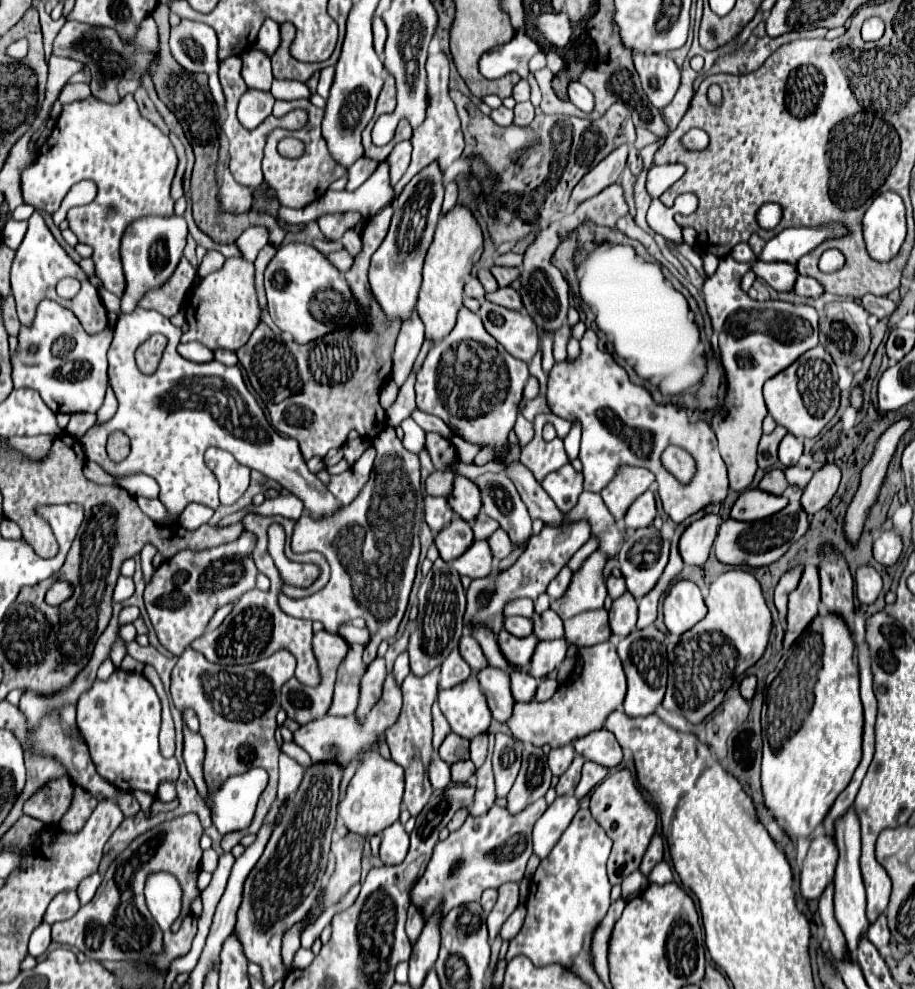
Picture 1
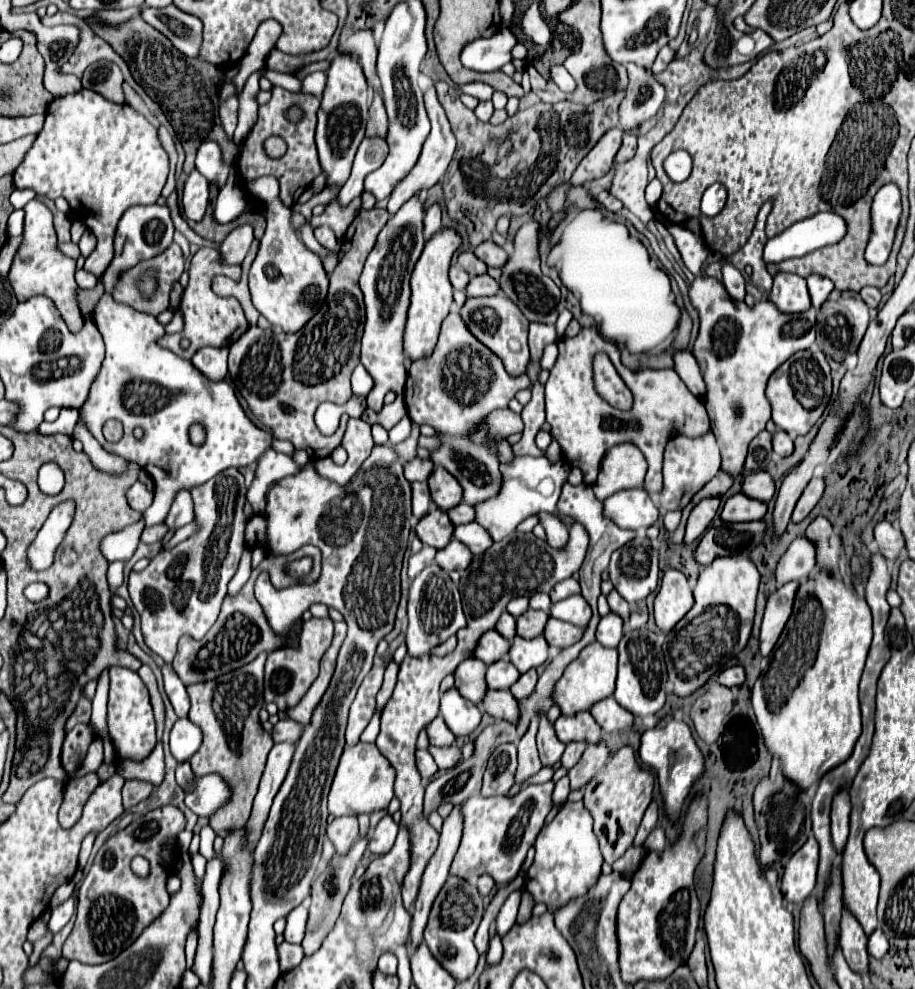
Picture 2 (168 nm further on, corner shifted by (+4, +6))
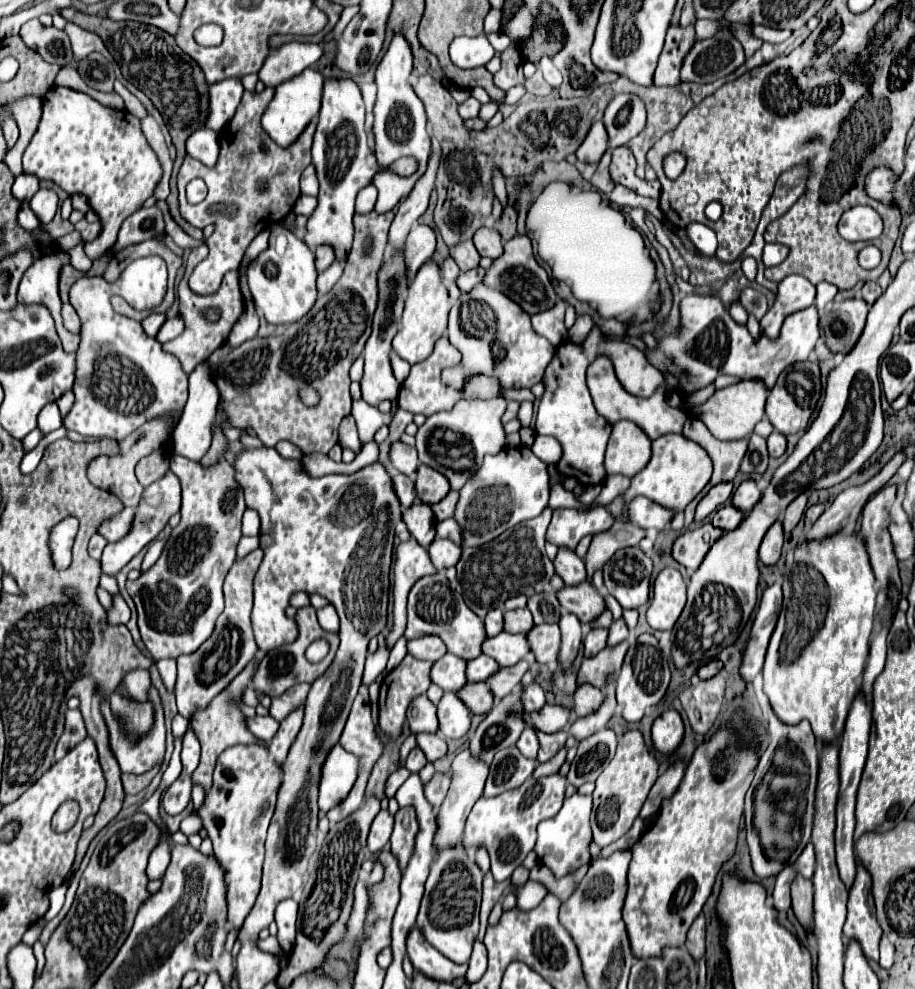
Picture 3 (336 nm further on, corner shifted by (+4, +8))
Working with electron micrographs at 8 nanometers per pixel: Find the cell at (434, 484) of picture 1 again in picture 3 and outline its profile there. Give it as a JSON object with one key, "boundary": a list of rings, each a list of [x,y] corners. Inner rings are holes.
{"boundary":[[[401,441],[391,445],[391,465],[395,465],[395,469],[403,475],[413,477],[417,473],[417,467],[421,465],[417,459],[417,449],[409,447]]]}

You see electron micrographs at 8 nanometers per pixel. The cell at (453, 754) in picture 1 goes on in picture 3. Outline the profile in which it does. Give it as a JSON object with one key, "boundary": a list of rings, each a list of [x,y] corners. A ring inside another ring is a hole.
{"boundary":[[[417,697],[413,705],[409,705],[409,729],[413,733],[437,733],[439,721],[437,721],[437,707],[425,697]]]}

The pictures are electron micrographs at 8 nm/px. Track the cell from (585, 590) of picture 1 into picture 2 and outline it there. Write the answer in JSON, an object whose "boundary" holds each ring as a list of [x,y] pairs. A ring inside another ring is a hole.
{"boundary":[[[573,595],[571,599],[551,605],[551,617],[573,623],[583,629],[591,619],[591,607],[585,603],[583,595]]]}

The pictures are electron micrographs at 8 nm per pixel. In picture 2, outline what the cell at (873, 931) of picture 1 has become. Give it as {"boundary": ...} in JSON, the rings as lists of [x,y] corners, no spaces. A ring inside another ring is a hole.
{"boundary":[[[877,929],[871,937],[869,937],[869,953],[875,959],[881,959],[885,953],[889,951],[889,941],[885,937],[885,933],[881,929]]]}

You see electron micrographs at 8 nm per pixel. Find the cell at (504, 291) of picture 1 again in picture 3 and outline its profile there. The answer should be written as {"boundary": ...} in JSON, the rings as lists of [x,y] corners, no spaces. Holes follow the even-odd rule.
{"boundary":[[[477,267],[477,269],[471,269],[471,271],[467,271],[467,273],[461,273],[459,279],[457,279],[457,285],[459,285],[459,289],[461,289],[463,293],[469,293],[475,285],[483,283],[483,279],[485,279],[485,269]]]}

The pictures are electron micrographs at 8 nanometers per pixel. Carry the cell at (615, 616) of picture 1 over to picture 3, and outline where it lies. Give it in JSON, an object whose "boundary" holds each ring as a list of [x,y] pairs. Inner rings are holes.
{"boundary":[[[599,627],[599,629],[591,629],[583,643],[585,643],[585,657],[593,657],[597,655],[601,649],[605,649],[607,645],[607,635],[609,635],[609,629],[607,627]]]}

